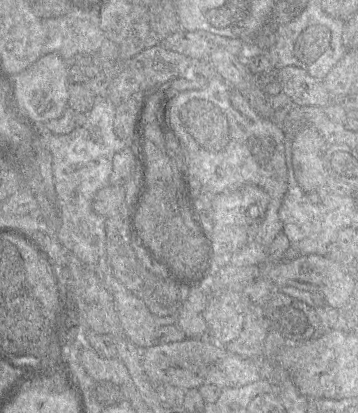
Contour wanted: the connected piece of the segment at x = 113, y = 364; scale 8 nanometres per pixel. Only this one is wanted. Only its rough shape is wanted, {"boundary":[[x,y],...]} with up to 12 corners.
{"boundary":[[89,346],[80,363],[95,382],[131,381],[118,357],[102,358]]}

